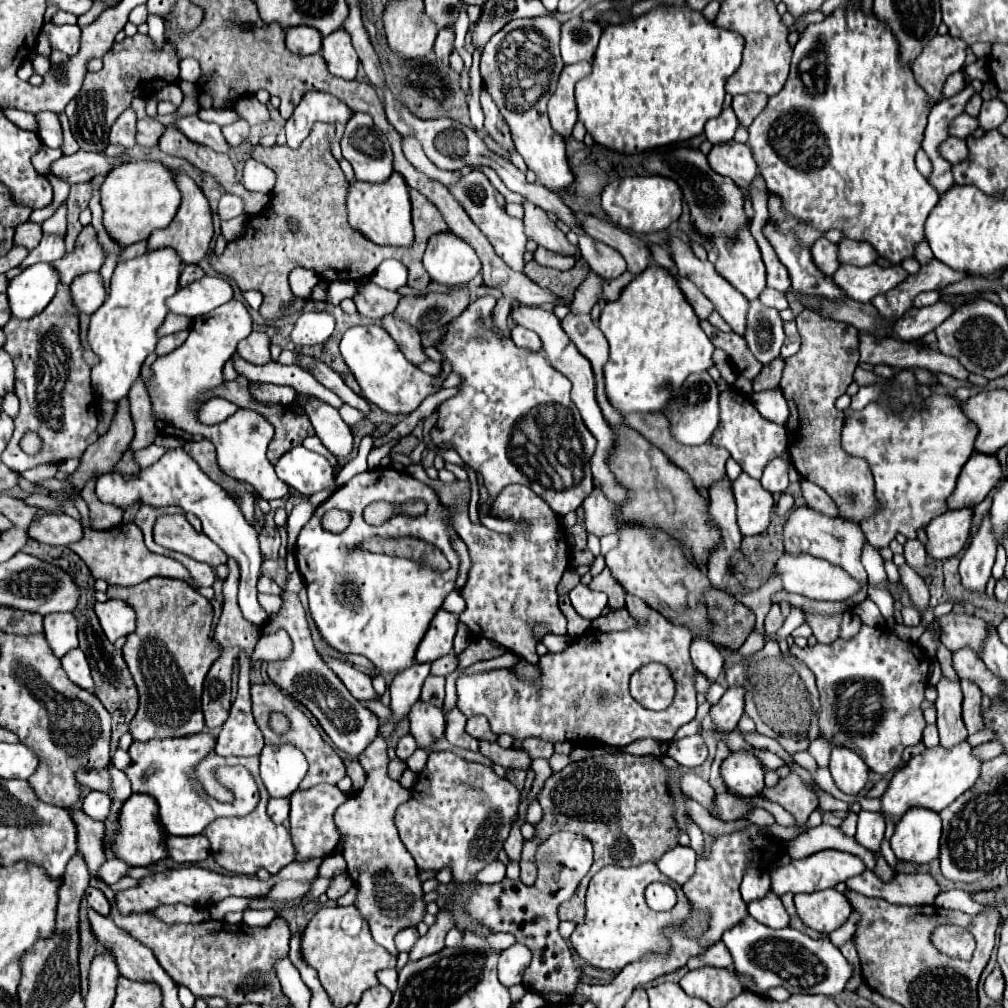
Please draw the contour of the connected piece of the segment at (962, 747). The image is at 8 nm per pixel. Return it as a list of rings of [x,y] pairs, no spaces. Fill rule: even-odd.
[[[964,739],[962,743],[954,745],[952,749],[946,749],[942,745],[926,747],[920,755],[914,755],[906,767],[898,769],[882,795],[882,815],[890,815],[896,823],[902,813],[910,807],[926,807],[932,811],[942,811],[948,807],[954,799],[958,799],[966,789],[970,789],[976,779],[980,777],[982,761],[972,753],[972,745]]]

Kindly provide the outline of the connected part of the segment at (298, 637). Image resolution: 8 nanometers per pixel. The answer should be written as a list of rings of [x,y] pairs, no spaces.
[[[298,571],[290,573],[286,579],[286,585],[282,589],[282,607],[276,613],[274,619],[268,619],[266,625],[262,627],[262,633],[274,633],[278,629],[288,631],[288,635],[294,641],[294,651],[288,659],[268,663],[268,677],[284,691],[288,691],[290,697],[300,701],[322,725],[322,729],[328,733],[328,737],[334,741],[338,749],[348,753],[352,759],[356,759],[378,735],[380,719],[366,709],[358,699],[350,695],[350,691],[344,687],[344,683],[334,675],[334,671],[328,669],[328,665],[320,659],[312,637],[310,637],[310,627],[306,621],[306,611],[300,603],[300,589],[304,587],[302,575]]]

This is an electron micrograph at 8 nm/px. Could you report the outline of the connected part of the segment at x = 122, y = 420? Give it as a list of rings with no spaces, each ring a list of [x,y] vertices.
[[[124,397],[118,401],[108,433],[98,437],[98,441],[84,451],[82,465],[78,467],[76,473],[72,473],[70,481],[78,487],[84,487],[92,473],[98,475],[110,473],[112,467],[122,457],[122,453],[132,443],[132,439],[134,439],[134,421],[130,417],[130,401],[128,397]]]

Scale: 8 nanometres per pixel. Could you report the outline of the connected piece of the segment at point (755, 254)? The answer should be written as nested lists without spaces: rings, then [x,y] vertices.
[[[748,225],[738,231],[738,237],[714,237],[718,253],[716,269],[726,277],[748,301],[754,301],[766,287],[766,271],[760,257],[760,247],[754,241]]]

